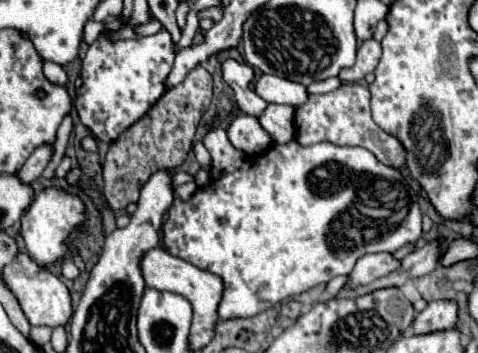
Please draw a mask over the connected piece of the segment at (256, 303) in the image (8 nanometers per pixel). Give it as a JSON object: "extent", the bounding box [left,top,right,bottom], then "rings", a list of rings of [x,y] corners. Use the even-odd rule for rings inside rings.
{"extent":[163,140,421,320],"rings":[[[291,140],[287,146],[281,144],[273,144],[271,148],[265,150],[265,154],[253,154],[247,156],[243,166],[231,174],[221,176],[219,180],[209,182],[207,186],[201,186],[201,190],[197,190],[187,202],[181,200],[175,194],[175,200],[167,212],[167,220],[163,222],[163,248],[177,256],[187,260],[189,264],[207,270],[215,276],[219,276],[223,280],[223,296],[217,308],[217,314],[221,320],[233,320],[233,318],[253,318],[269,308],[273,308],[275,304],[307,292],[309,288],[315,288],[317,284],[327,284],[331,278],[341,276],[341,274],[351,274],[351,270],[355,268],[357,260],[365,254],[375,254],[375,252],[397,252],[403,244],[407,242],[417,242],[421,238],[421,210],[419,210],[419,198],[415,194],[415,190],[411,188],[411,184],[407,182],[407,178],[395,170],[389,168],[381,162],[377,162],[377,158],[365,150],[365,148],[351,148],[351,146],[335,146],[331,142],[319,142],[313,146],[301,146],[297,140]]]}

